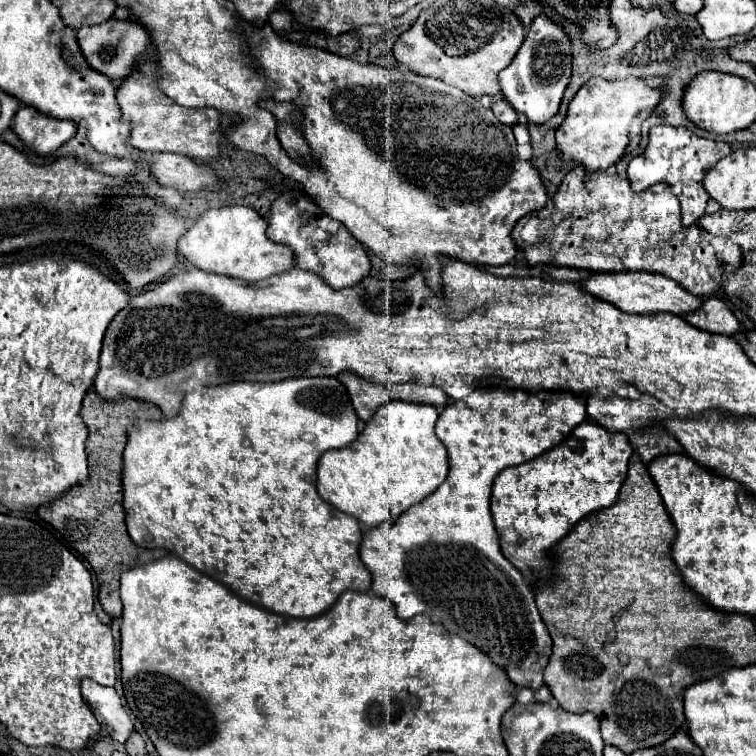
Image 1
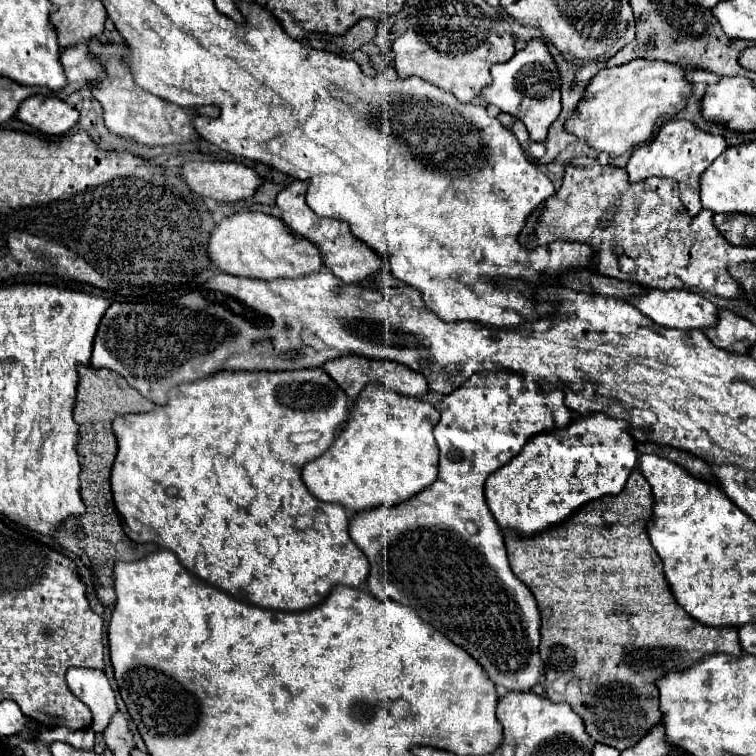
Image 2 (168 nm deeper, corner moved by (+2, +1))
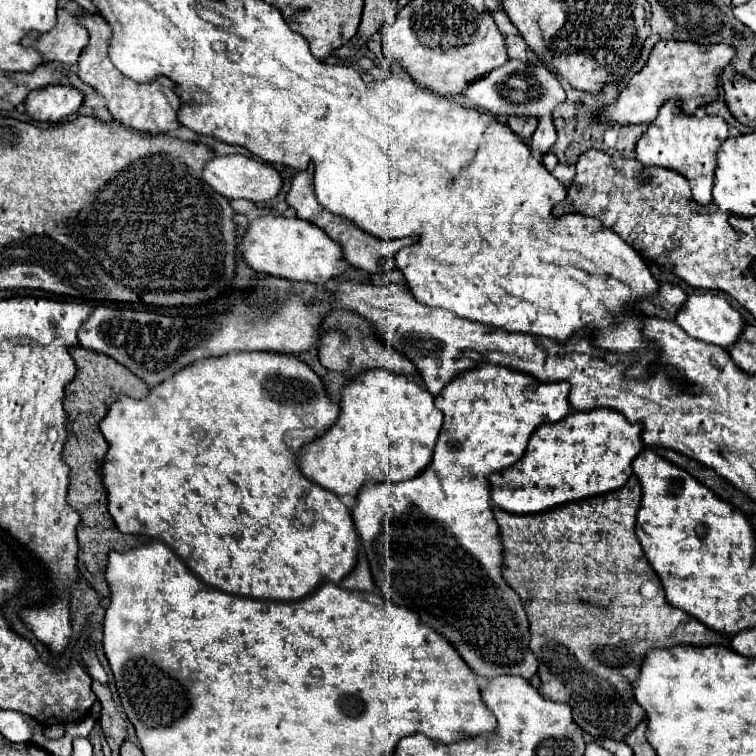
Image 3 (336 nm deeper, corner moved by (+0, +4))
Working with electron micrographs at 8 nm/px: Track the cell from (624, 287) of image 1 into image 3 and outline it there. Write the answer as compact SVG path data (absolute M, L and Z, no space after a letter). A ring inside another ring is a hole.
M689 295L675 323L691 337L723 349L731 347L747 325L721 295Z

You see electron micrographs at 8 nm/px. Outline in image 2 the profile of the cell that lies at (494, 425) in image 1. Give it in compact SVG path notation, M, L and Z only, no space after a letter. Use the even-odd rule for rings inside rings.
M480 372L439 400L435 408L441 412L441 420L433 430L441 452L437 482L399 506L379 506L355 514L349 524L349 534L371 564L367 578L369 592L383 600L413 606L421 620L433 624L451 642L465 648L497 686L515 692L529 692L533 686L541 684L545 676L545 664L537 650L541 642L539 610L531 590L511 572L505 538L489 512L483 486L487 476L515 458L533 436L543 430L551 432L571 424L573 412L565 406L561 390L549 390L543 394L533 388L533 396L527 398L527 392L523 392L521 400L513 390L509 406L507 388L511 386L510 378L521 376L507 372Z

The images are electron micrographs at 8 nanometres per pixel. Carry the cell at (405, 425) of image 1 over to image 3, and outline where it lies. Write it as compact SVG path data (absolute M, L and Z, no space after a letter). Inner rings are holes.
M381 367L369 369L369 371L365 371L365 373L359 373L357 377L353 377L353 381L347 381L347 383L343 385L339 407L341 407L341 411L339 411L337 421L335 421L321 437L313 439L311 443L307 443L307 445L303 445L303 447L299 449L299 455L297 455L299 469L301 469L301 473L303 473L309 481L321 485L323 489L327 489L327 491L331 491L331 493L335 493L335 495L357 495L359 489L361 489L367 481L407 481L407 479L417 477L417 475L431 463L433 449L435 449L435 441L437 441L439 429L441 429L441 425L443 425L443 413L433 405L433 395L427 393L427 389L423 389L421 385L409 381L405 375L399 375L399 373L393 373L393 371L389 371L389 369L381 369Z

